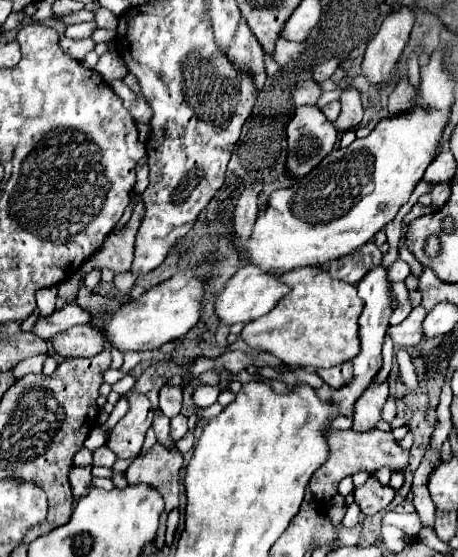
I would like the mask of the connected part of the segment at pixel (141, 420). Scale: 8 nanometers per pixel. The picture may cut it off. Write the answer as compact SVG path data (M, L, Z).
M131 390L127 394L131 404L129 412L115 424L109 432L107 446L117 454L117 458L135 458L141 450L145 440L145 432L151 428L153 422L153 408L147 396Z

